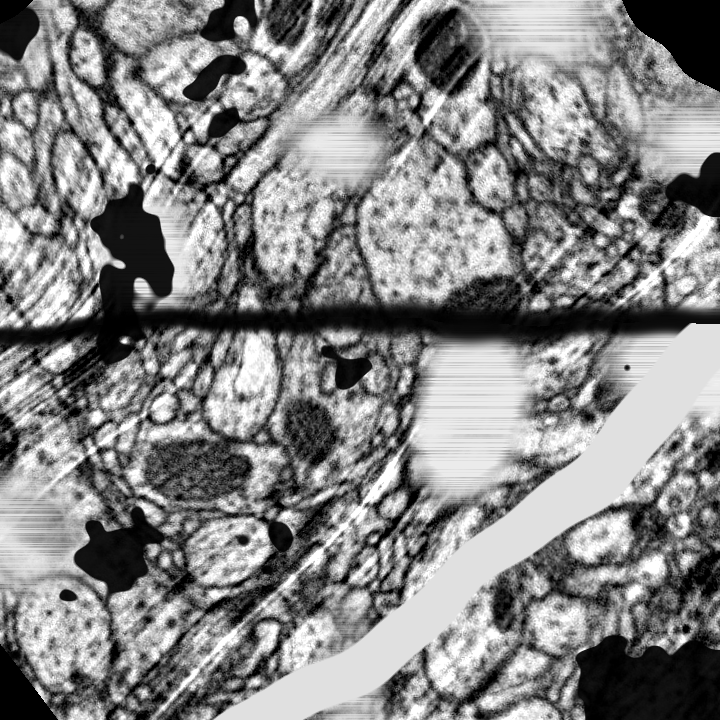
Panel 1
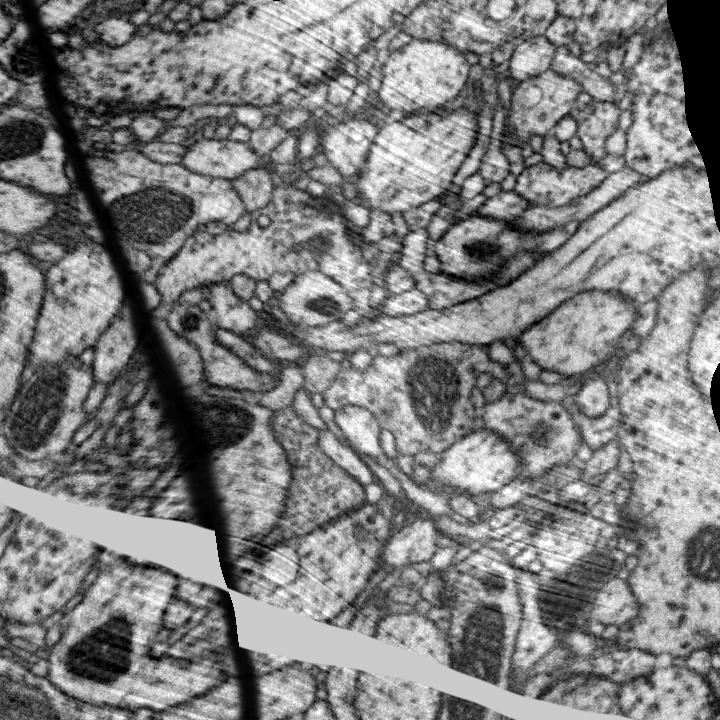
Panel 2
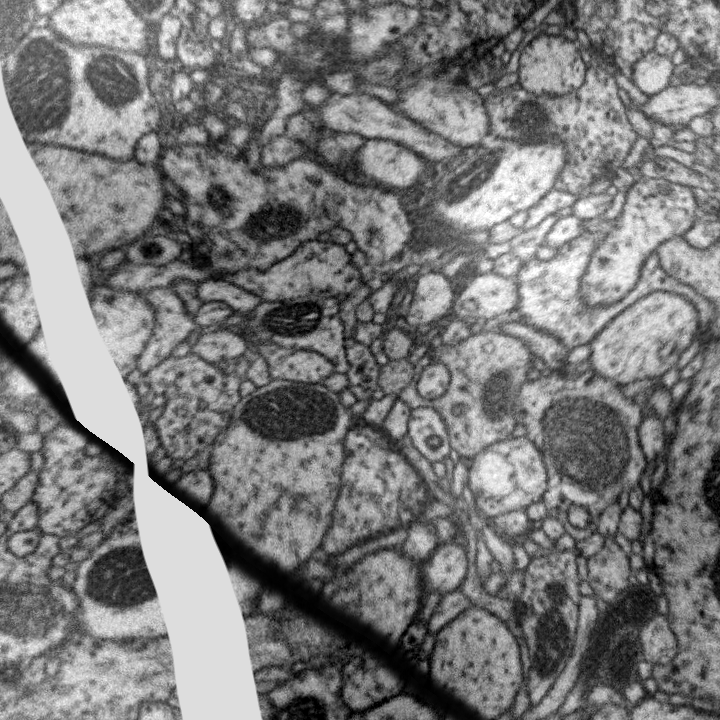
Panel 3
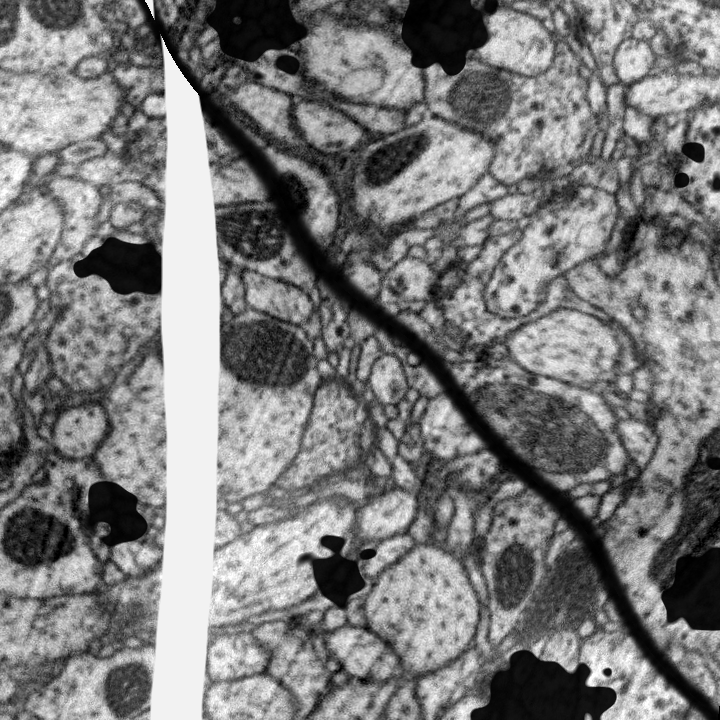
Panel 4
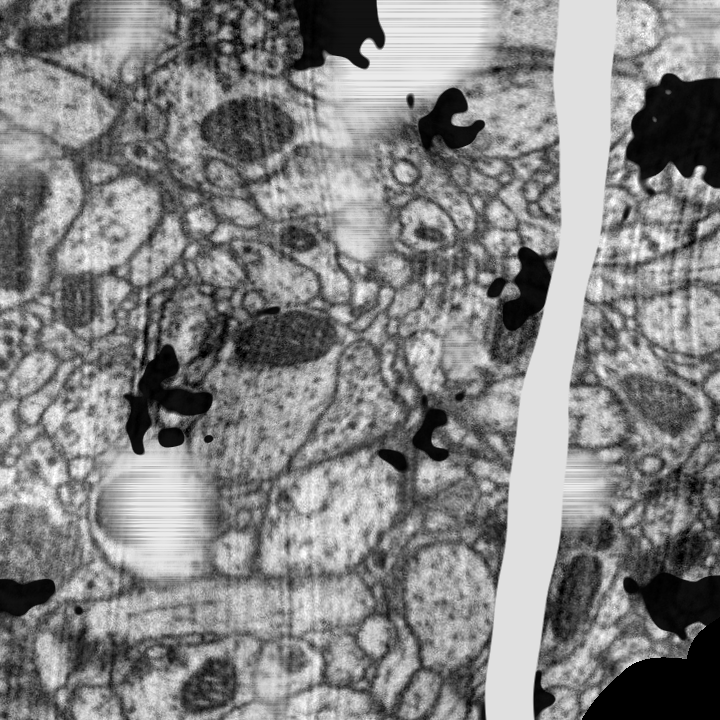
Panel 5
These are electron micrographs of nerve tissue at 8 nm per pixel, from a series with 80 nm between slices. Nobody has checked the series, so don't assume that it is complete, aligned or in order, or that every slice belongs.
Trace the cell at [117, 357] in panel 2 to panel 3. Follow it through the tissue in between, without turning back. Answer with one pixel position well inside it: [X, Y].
[176, 327]

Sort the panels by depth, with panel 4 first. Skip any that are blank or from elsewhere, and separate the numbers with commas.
4, 3, 1, 5, 2

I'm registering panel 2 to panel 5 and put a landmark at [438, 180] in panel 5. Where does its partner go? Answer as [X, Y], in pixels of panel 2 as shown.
[330, 251]

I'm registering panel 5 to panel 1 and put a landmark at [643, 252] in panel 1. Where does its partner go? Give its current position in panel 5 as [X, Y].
[130, 288]

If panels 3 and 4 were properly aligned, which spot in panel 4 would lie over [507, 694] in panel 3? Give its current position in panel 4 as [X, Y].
[465, 640]

